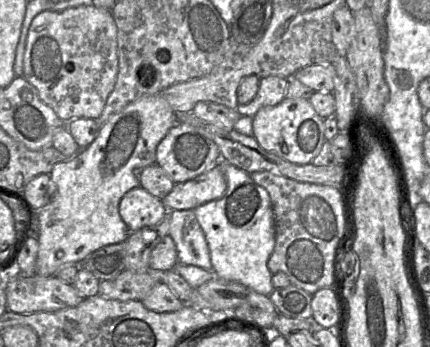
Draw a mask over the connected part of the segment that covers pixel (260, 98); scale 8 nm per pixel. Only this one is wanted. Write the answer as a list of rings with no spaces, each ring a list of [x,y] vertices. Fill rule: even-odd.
[[[284,77],[260,78],[255,97],[247,104],[238,104],[237,112],[240,115],[253,117],[259,109],[279,104],[285,98],[287,85],[288,79]]]

